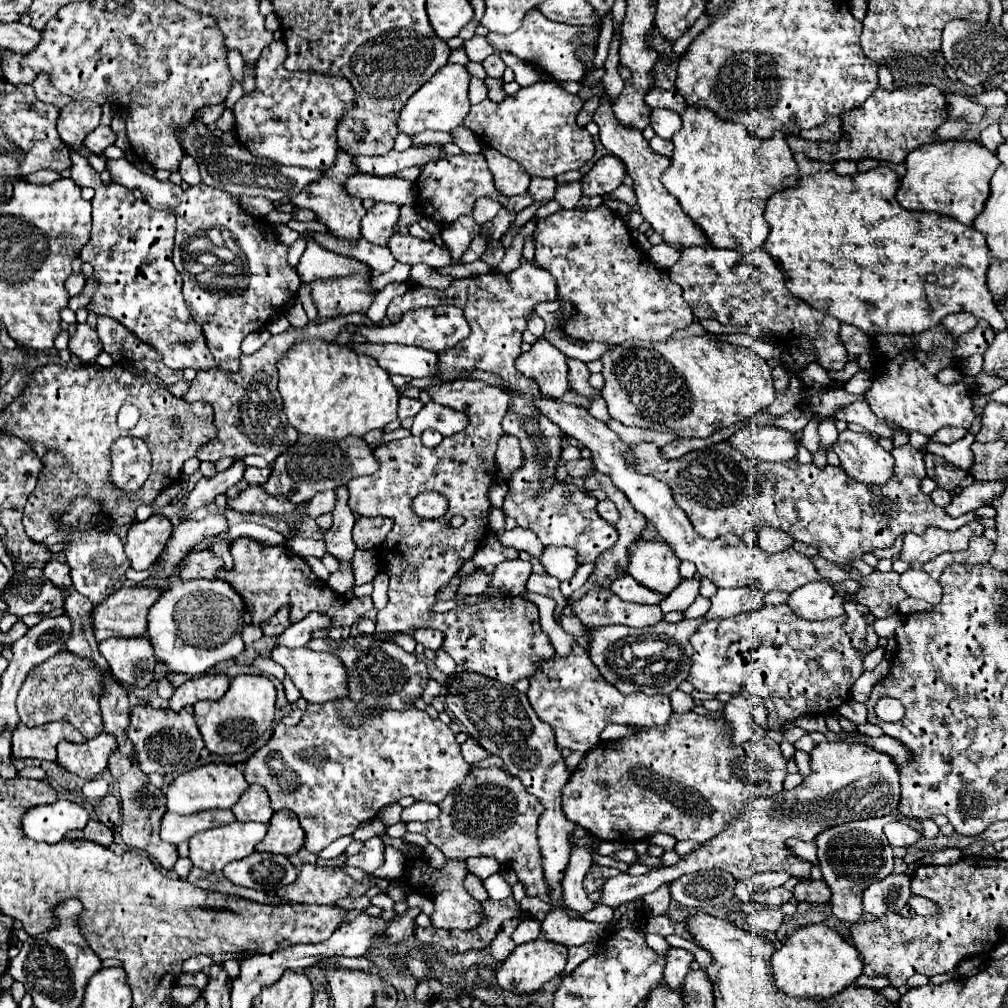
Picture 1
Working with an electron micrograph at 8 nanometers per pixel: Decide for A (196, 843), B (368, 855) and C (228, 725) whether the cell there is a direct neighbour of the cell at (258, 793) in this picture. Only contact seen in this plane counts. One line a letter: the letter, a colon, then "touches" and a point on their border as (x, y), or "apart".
A: touches (252, 821)
B: apart
C: apart

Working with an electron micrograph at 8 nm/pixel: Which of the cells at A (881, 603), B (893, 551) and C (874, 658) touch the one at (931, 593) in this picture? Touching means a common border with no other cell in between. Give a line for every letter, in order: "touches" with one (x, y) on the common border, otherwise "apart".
A: touches (901, 587)
B: apart
C: apart

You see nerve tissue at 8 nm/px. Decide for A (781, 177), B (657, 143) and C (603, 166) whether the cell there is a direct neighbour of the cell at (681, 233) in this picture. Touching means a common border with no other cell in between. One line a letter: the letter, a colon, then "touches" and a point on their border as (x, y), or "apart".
A: touches (680, 204)
B: touches (657, 151)
C: touches (620, 159)

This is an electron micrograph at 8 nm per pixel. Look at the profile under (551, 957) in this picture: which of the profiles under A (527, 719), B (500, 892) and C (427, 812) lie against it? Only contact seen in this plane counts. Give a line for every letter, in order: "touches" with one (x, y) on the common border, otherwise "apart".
A: touches (554, 941)
B: apart
C: apart

